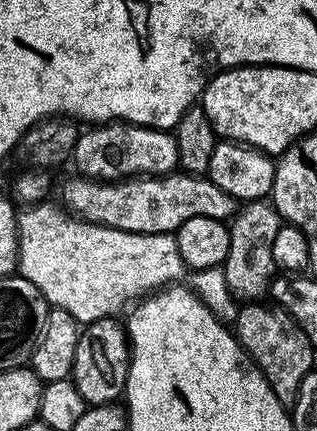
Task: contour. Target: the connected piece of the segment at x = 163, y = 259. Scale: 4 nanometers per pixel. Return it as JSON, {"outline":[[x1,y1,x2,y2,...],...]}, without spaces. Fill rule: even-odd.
{"outline":[[49,202,31,203,25,210,19,211,18,217,18,266,17,271,46,300,46,303,68,310,72,318,79,325,85,326,102,320,105,316,114,316,117,308,126,303,138,302,147,294,161,289,163,286,181,286,190,289,212,310,212,314,223,324,233,325,238,317,240,301,233,296,226,284,226,274,222,268,190,268,180,258,178,247,173,235,164,234,136,234,128,230,116,230,103,224,93,224,87,220,80,220,65,207]]}

